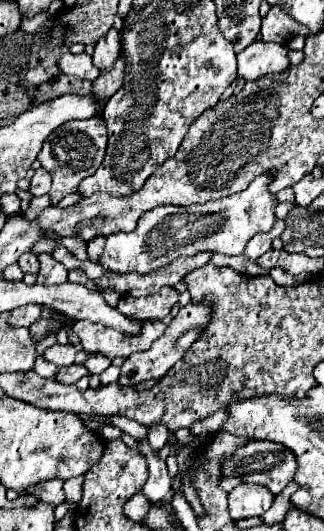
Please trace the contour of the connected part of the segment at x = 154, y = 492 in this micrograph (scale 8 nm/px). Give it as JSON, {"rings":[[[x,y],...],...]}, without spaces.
{"rings":[[[147,441],[141,443],[141,453],[147,457],[149,463],[149,479],[143,485],[145,499],[155,507],[171,507],[173,489],[171,489],[171,479],[165,461],[157,459],[157,453],[149,447]]]}

